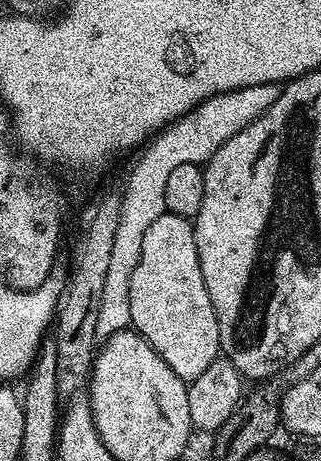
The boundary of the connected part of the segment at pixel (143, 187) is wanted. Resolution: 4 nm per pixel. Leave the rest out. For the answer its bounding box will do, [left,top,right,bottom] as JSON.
[95,83,282,339]

